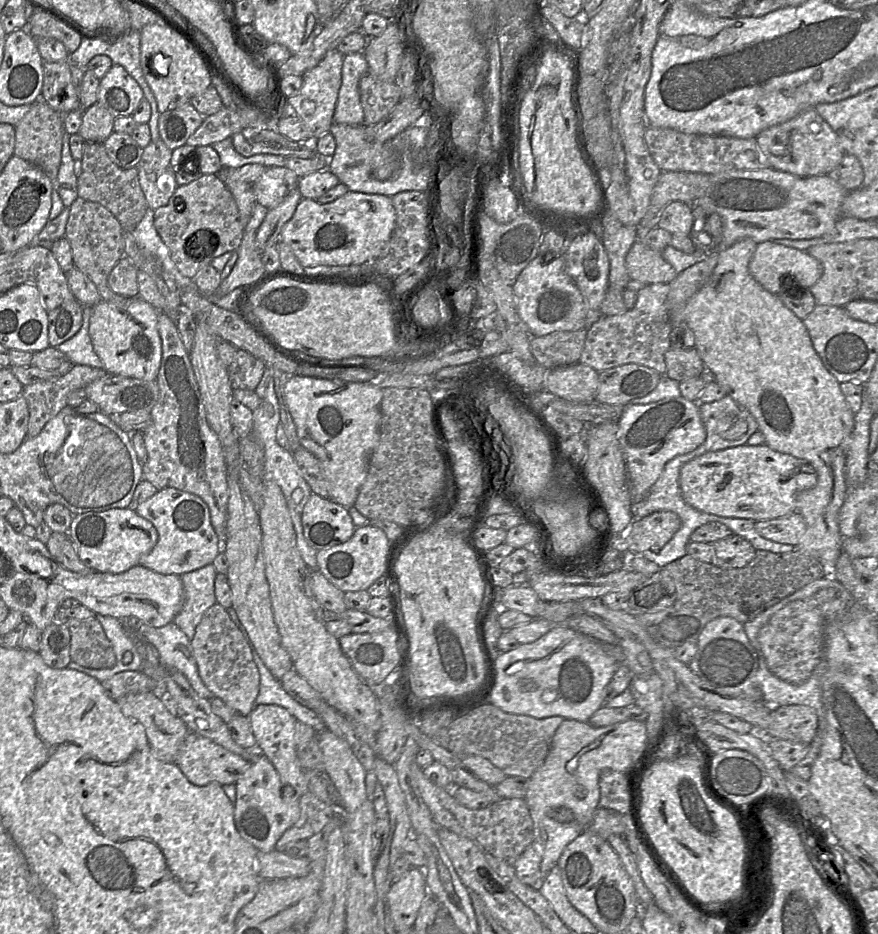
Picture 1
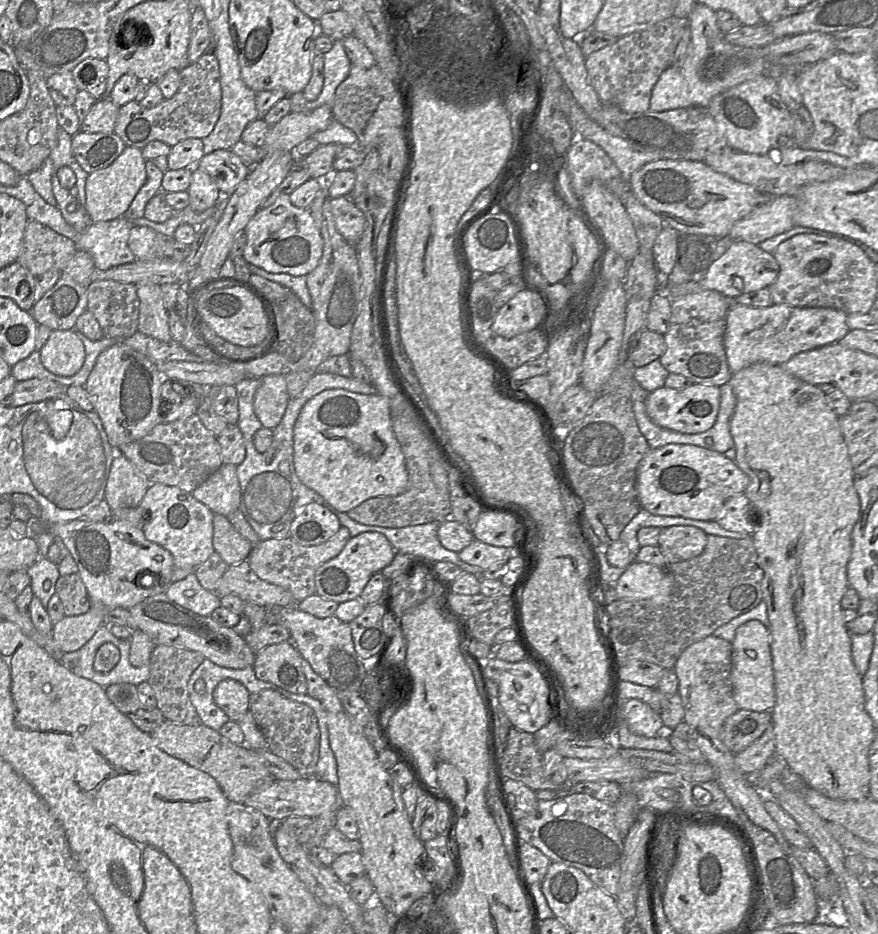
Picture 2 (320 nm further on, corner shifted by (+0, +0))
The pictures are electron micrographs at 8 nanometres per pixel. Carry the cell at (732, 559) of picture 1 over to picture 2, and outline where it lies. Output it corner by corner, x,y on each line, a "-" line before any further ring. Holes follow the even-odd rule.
670,526
662,528
658,546
667,564
699,556
707,544
707,534
695,526

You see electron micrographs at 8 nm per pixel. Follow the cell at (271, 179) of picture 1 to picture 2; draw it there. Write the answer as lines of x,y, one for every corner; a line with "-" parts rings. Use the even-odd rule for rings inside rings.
218,149
204,154
194,167
198,167
212,178
221,195
229,196
253,166
247,165
230,149

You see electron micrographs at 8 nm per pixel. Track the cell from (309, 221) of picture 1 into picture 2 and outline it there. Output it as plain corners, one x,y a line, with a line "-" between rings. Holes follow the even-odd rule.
281,194
269,207
260,208
244,231
247,236
244,259
267,272
307,276
322,257
323,238
314,218
309,209
294,206
288,194

